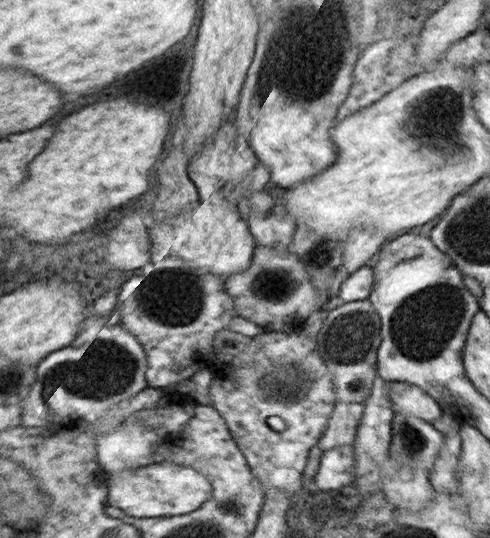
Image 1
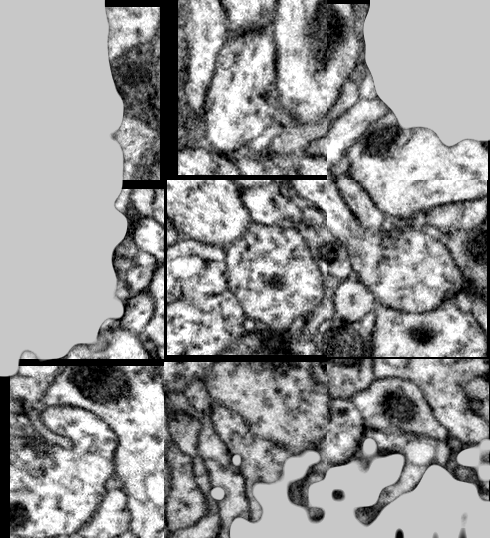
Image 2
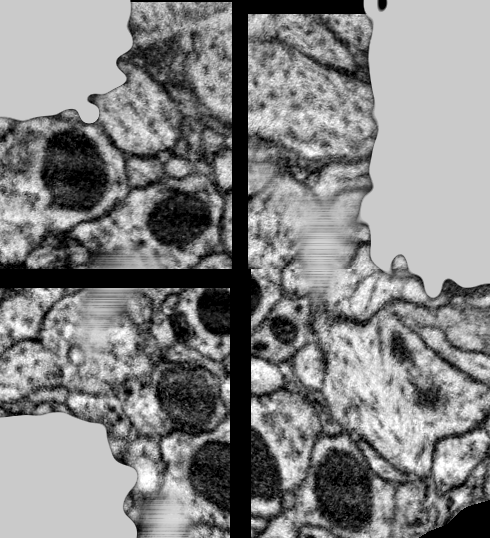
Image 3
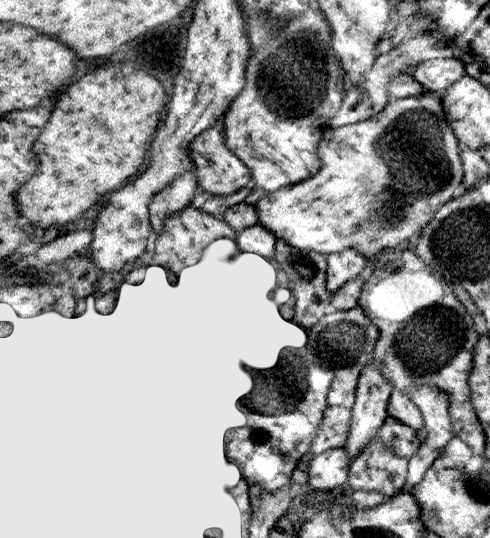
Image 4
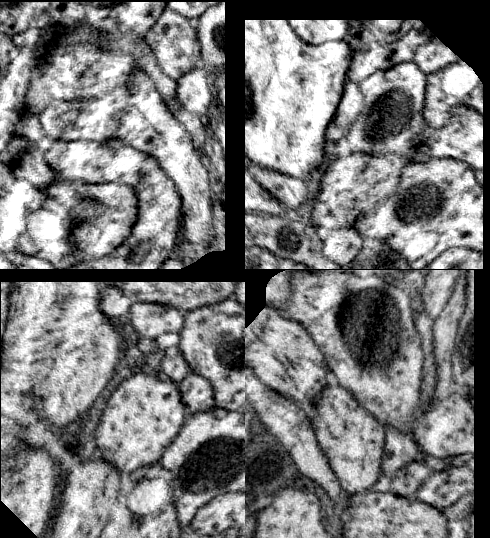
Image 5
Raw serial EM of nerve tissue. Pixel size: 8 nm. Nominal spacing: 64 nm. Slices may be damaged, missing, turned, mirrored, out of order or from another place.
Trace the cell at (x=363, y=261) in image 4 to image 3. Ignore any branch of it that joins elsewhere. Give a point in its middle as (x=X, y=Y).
(x=310, y=367)

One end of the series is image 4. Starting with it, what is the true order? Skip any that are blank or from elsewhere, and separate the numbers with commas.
4, 1, 3, 5, 2

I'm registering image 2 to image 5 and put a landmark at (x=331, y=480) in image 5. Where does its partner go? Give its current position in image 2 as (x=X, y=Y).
(x=196, y=122)

